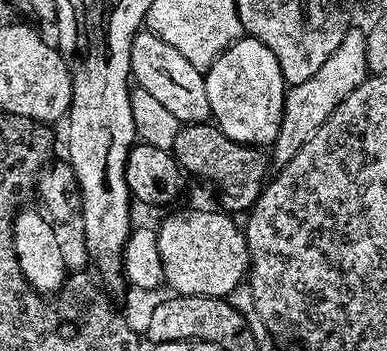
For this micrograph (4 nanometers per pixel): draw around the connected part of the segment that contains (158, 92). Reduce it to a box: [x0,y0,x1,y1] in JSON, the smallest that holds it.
[129,27,210,123]

